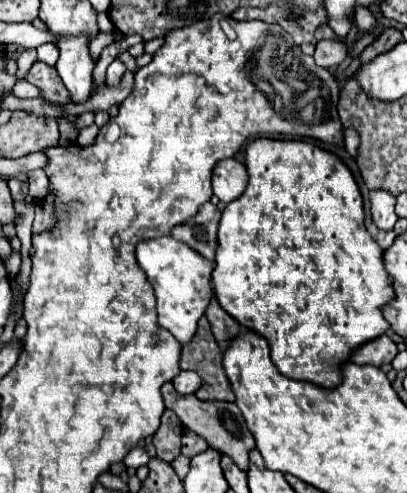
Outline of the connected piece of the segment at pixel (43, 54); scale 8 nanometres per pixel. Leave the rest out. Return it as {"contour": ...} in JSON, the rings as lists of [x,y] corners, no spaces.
{"contour":[[[43,44],[43,46],[39,46],[37,48],[37,56],[39,56],[39,60],[43,60],[45,64],[49,64],[49,66],[55,66],[57,64],[57,60],[59,60],[59,48],[57,48],[57,44]]]}

